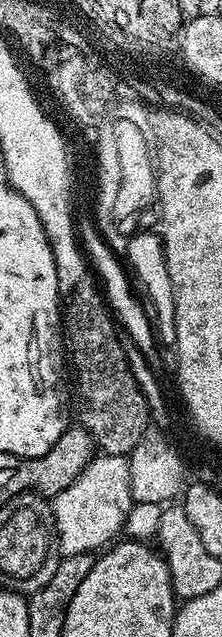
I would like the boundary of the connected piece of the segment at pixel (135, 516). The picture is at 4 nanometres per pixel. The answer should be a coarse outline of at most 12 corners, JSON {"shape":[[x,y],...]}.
{"shape":[[94,455],[52,497],[62,557],[104,549],[124,524],[152,541],[162,505],[134,501],[129,462]]}

